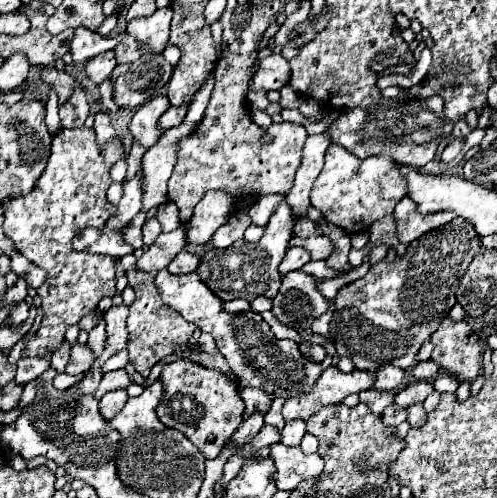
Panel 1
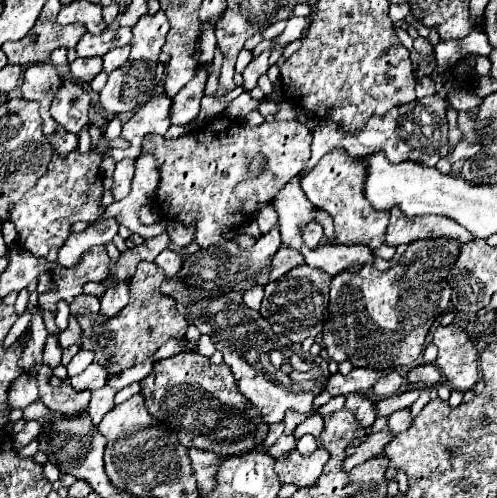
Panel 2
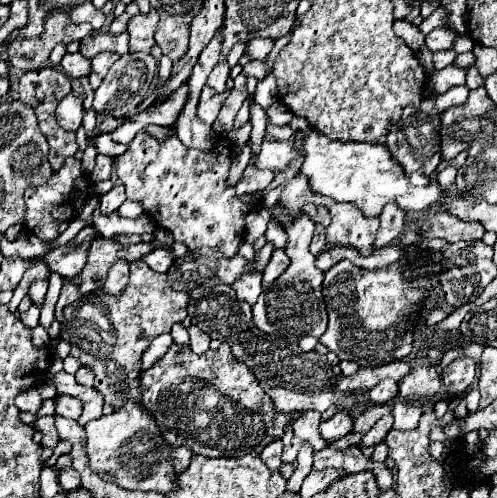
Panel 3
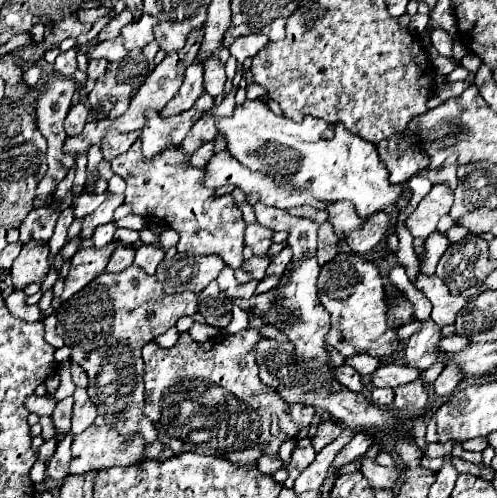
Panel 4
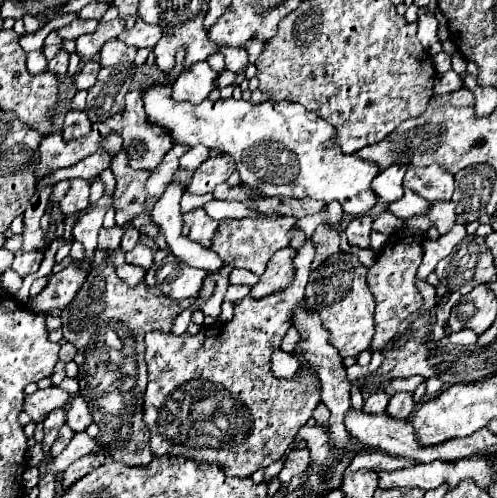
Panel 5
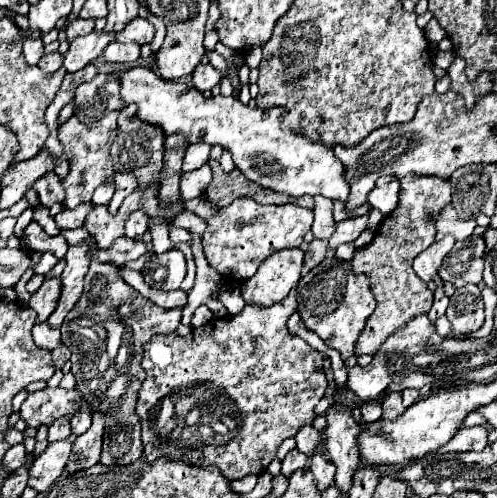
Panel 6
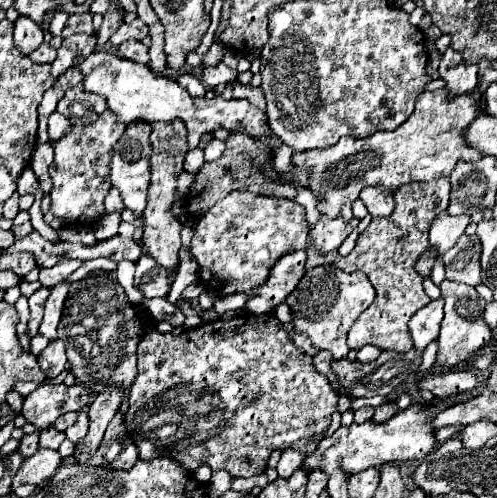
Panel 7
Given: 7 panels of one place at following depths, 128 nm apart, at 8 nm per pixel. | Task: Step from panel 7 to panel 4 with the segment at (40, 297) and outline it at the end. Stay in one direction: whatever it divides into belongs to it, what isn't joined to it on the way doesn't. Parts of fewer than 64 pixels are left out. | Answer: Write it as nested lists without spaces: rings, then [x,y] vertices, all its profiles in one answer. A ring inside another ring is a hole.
[[[112,240],[102,248],[82,248],[74,254],[72,262],[70,262],[70,272],[68,278],[64,282],[64,294],[62,294],[62,302],[66,302],[70,296],[74,296],[76,292],[80,292],[84,286],[90,284],[90,280],[94,280],[96,276],[100,276],[106,270],[106,264],[110,260],[110,254],[120,246],[120,240]]]

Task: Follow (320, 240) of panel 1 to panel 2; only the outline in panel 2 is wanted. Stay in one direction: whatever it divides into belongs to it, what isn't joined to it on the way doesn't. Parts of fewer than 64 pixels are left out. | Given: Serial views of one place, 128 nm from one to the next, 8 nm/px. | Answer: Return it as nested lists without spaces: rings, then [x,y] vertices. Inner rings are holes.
[[[322,242],[318,244],[316,248],[308,248],[308,246],[302,246],[300,250],[306,258],[306,264],[308,266],[314,266],[314,268],[320,268],[324,270],[326,274],[334,276],[338,270],[346,270],[350,264],[370,264],[374,260],[374,254],[372,250],[364,248],[364,246],[358,246],[358,244],[330,244],[330,242]]]

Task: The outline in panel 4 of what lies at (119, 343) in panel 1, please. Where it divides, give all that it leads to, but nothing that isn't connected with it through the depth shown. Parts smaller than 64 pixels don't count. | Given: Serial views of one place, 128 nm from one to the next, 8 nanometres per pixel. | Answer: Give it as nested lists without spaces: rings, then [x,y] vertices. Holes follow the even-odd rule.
[[[120,246],[120,248],[112,254],[106,272],[122,272],[122,270],[128,268],[132,262],[134,262],[134,248],[128,248],[128,246],[122,248],[122,246]]]

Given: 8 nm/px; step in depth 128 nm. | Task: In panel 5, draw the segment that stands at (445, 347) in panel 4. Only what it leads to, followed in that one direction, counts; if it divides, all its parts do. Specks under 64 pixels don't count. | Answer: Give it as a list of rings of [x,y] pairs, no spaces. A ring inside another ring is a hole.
[[[460,330],[460,332],[450,332],[450,342],[452,344],[472,344],[478,340],[478,334],[472,330]]]

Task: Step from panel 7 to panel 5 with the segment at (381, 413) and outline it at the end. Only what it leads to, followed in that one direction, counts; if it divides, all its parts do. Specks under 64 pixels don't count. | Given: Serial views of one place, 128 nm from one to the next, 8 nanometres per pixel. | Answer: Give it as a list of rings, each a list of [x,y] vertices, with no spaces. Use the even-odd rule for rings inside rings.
[[[398,392],[390,398],[390,404],[388,404],[386,412],[394,418],[408,418],[408,416],[412,416],[414,406],[416,406],[416,402],[414,402],[410,392]]]

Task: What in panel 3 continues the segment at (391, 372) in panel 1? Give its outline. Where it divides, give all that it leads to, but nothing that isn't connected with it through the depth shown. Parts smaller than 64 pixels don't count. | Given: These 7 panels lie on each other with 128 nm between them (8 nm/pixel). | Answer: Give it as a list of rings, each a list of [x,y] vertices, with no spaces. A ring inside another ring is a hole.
[[[388,378],[384,382],[380,382],[378,386],[374,386],[370,390],[370,400],[374,404],[388,404],[388,402],[394,402],[398,396],[398,382]]]

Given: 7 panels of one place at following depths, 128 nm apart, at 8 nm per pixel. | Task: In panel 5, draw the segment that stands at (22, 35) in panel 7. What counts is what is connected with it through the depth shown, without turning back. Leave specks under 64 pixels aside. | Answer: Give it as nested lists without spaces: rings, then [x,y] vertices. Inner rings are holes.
[[[42,50],[27,53],[26,65],[31,74],[37,75],[45,72],[47,70],[47,64],[48,61],[44,54],[42,54]]]

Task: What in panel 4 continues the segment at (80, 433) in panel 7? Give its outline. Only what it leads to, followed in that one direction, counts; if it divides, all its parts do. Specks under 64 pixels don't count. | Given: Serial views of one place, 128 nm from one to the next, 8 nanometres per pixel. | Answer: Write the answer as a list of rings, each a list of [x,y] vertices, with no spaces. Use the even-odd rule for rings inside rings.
[[[86,388],[74,390],[74,412],[72,412],[72,434],[80,434],[86,426],[90,426],[96,420],[98,412],[96,406],[90,402],[90,396]]]

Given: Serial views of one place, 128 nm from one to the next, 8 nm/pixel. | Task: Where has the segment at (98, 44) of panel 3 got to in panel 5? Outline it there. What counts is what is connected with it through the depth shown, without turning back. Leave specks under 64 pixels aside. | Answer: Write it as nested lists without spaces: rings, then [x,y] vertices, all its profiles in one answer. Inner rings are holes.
[[[118,38],[116,40],[108,40],[104,44],[104,48],[100,50],[100,64],[102,66],[116,66],[124,60],[134,60],[136,56],[136,48],[130,48],[126,44],[122,44]]]

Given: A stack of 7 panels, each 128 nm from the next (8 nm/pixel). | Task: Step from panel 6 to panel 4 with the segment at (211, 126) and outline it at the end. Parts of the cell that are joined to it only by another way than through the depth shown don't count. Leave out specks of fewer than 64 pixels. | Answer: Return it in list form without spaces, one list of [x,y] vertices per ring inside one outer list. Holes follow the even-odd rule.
[[[246,100],[232,118],[216,118],[216,126],[228,142],[228,152],[246,168],[270,174],[276,182],[292,182],[318,200],[350,200],[356,204],[360,218],[394,206],[408,188],[390,184],[390,174],[378,158],[376,144],[366,144],[360,136],[348,132],[344,124],[336,124],[334,136],[326,140],[322,134],[328,122],[308,116],[296,124],[286,116],[276,116],[260,100]]]

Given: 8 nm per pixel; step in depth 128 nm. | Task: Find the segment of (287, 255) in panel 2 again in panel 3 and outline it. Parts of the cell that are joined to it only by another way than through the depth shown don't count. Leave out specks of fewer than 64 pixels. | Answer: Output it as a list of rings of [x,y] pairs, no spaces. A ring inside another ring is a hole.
[[[276,248],[274,254],[272,254],[272,258],[270,258],[270,264],[264,270],[264,282],[262,282],[262,286],[272,284],[288,268],[288,264],[290,264],[290,260],[288,260],[284,248]]]

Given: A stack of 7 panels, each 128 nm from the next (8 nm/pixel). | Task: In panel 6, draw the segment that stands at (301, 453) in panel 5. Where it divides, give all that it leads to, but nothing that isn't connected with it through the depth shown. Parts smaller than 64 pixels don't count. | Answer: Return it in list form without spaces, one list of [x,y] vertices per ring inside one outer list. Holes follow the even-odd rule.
[[[294,448],[294,450],[292,450],[292,452],[282,460],[282,474],[288,478],[288,476],[292,476],[292,472],[304,468],[306,462],[308,462],[308,456]]]

